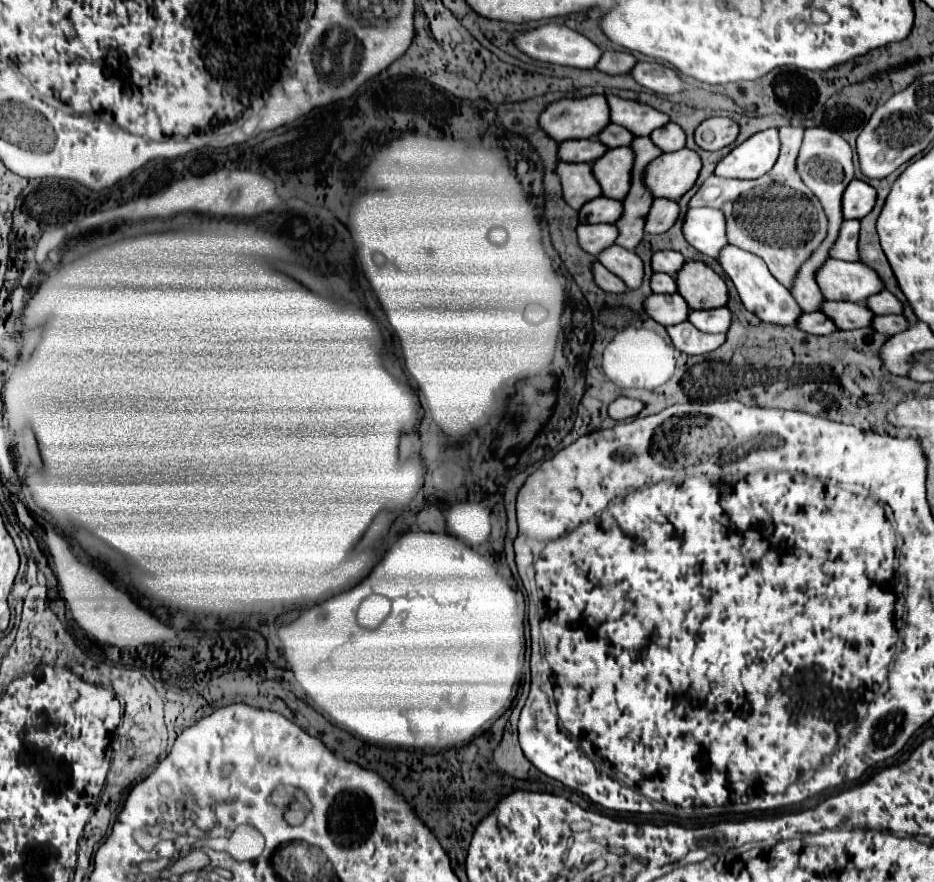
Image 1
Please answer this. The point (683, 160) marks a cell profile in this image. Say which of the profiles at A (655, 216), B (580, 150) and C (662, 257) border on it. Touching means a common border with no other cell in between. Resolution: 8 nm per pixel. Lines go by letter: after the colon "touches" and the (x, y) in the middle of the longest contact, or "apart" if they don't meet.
A: touches (667, 198)
B: apart
C: apart

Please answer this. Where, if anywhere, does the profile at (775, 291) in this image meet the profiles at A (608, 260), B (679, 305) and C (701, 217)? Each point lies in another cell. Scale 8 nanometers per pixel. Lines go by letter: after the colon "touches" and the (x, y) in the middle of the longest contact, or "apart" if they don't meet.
A: apart
B: apart
C: touches (719, 250)

